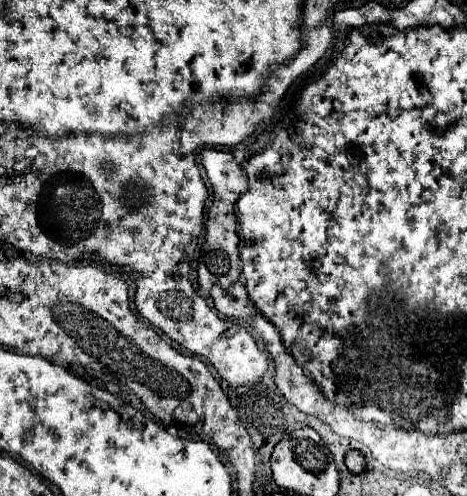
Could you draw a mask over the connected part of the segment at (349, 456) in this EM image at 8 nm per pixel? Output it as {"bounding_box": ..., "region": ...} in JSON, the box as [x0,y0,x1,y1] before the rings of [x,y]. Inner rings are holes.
{"bounding_box":[346,451,366,473],"region":[[[348,451],[348,453],[346,453],[346,467],[348,467],[352,473],[364,473],[364,471],[366,471],[364,455],[362,455],[360,451]]]}

